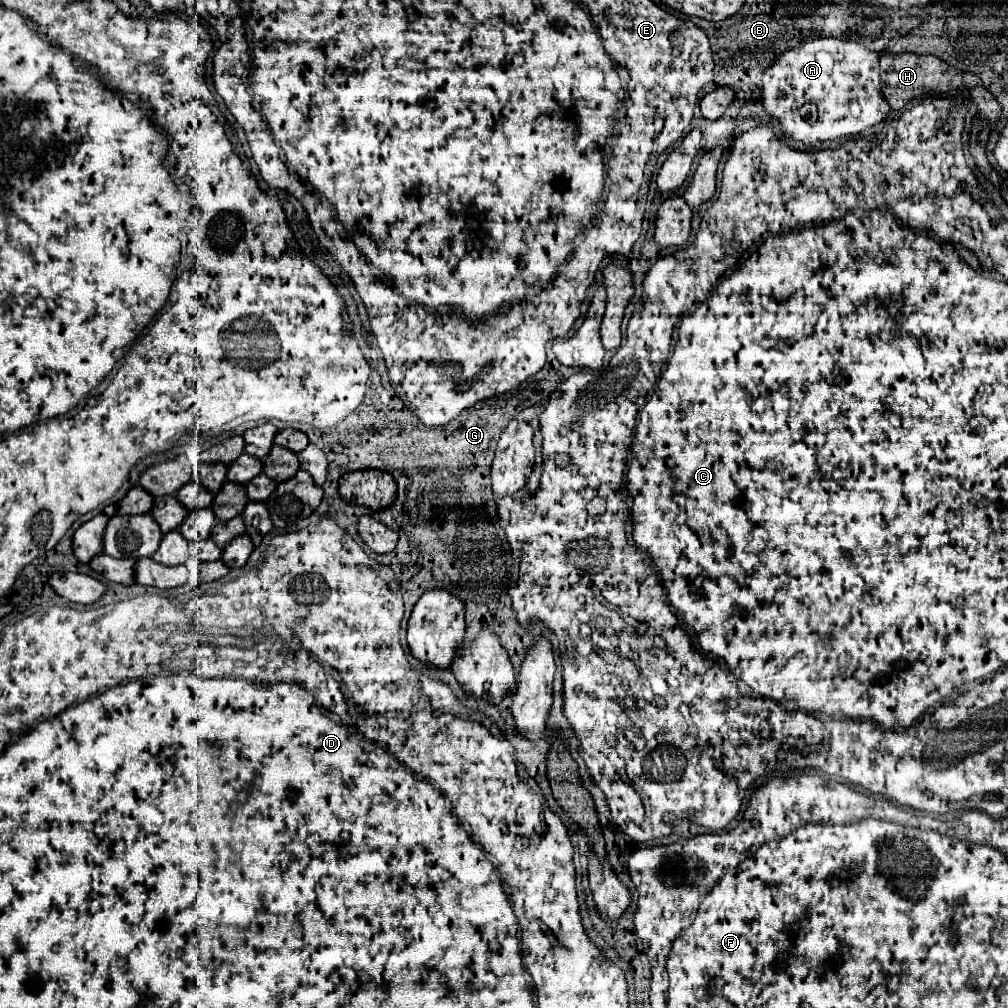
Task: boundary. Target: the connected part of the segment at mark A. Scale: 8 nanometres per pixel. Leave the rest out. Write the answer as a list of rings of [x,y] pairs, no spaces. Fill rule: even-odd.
[[[816,38],[784,52],[776,64],[766,68],[762,80],[764,110],[780,120],[786,134],[802,140],[806,146],[860,134],[882,122],[890,112],[880,90],[878,54],[856,44],[836,38]],[[814,104],[816,116],[804,114],[804,106]]]

